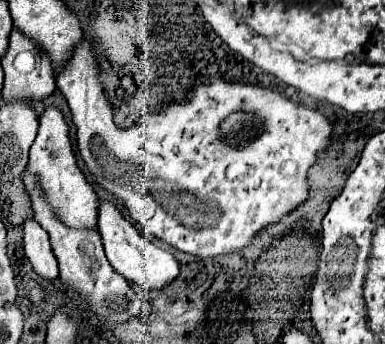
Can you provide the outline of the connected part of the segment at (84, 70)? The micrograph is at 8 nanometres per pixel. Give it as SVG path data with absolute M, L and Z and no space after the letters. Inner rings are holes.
M85 39L73 51L73 57L67 61L65 67L67 69L59 73L57 89L65 95L71 107L73 123L79 129L77 149L89 173L107 193L113 195L113 199L119 205L123 205L129 211L133 221L141 225L149 237L155 237L177 251L193 255L199 261L227 253L237 253L249 247L253 237L257 237L263 229L277 225L285 215L295 211L309 197L311 185L307 179L307 171L317 163L319 153L329 149L331 145L333 125L317 109L297 105L275 89L245 81L227 81L223 77L205 79L201 85L195 85L193 91L183 101L171 101L169 105L165 105L163 111L145 111L143 113L145 119L139 119L135 125L127 129L119 129L113 123L113 111L99 83L97 61ZM239 109L251 109L253 113L259 113L259 117L263 117L263 127L259 131L259 137L239 145L239 149L237 147L231 149L231 145L227 145L219 137L219 123L223 117L227 117L227 113Z

